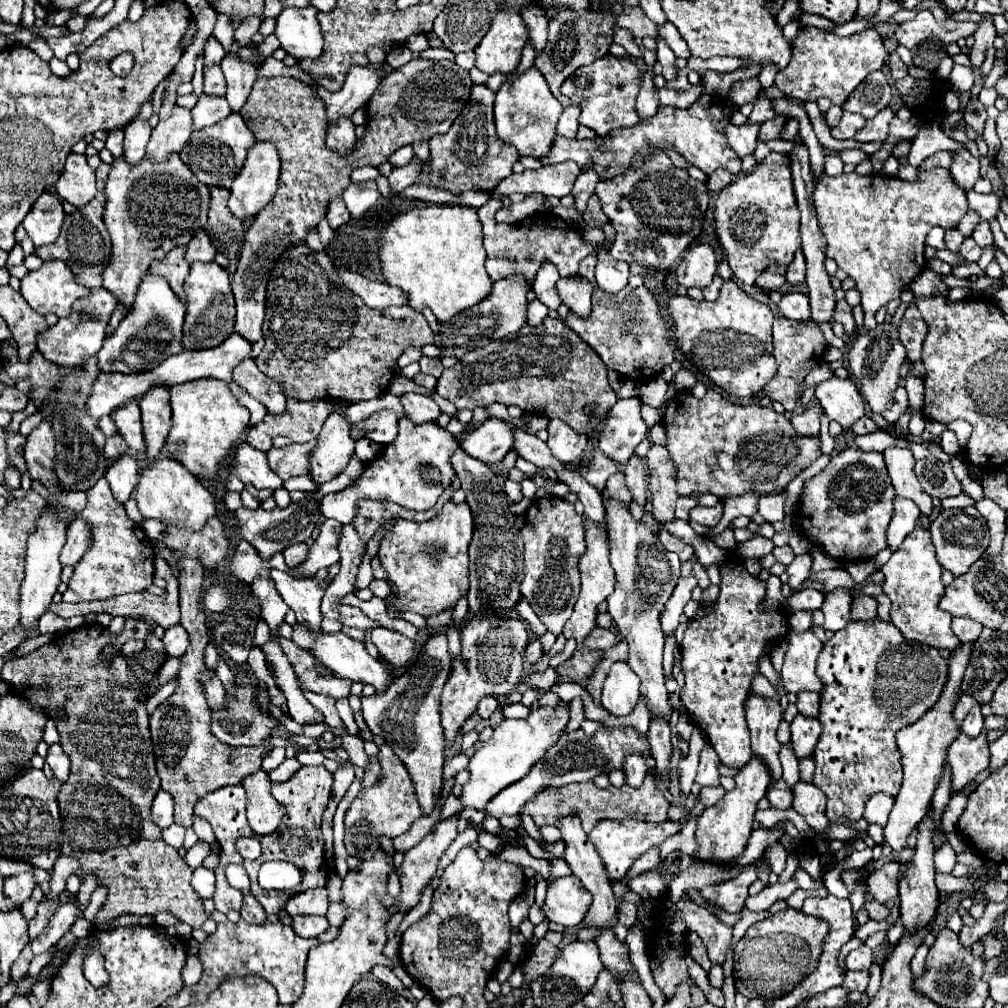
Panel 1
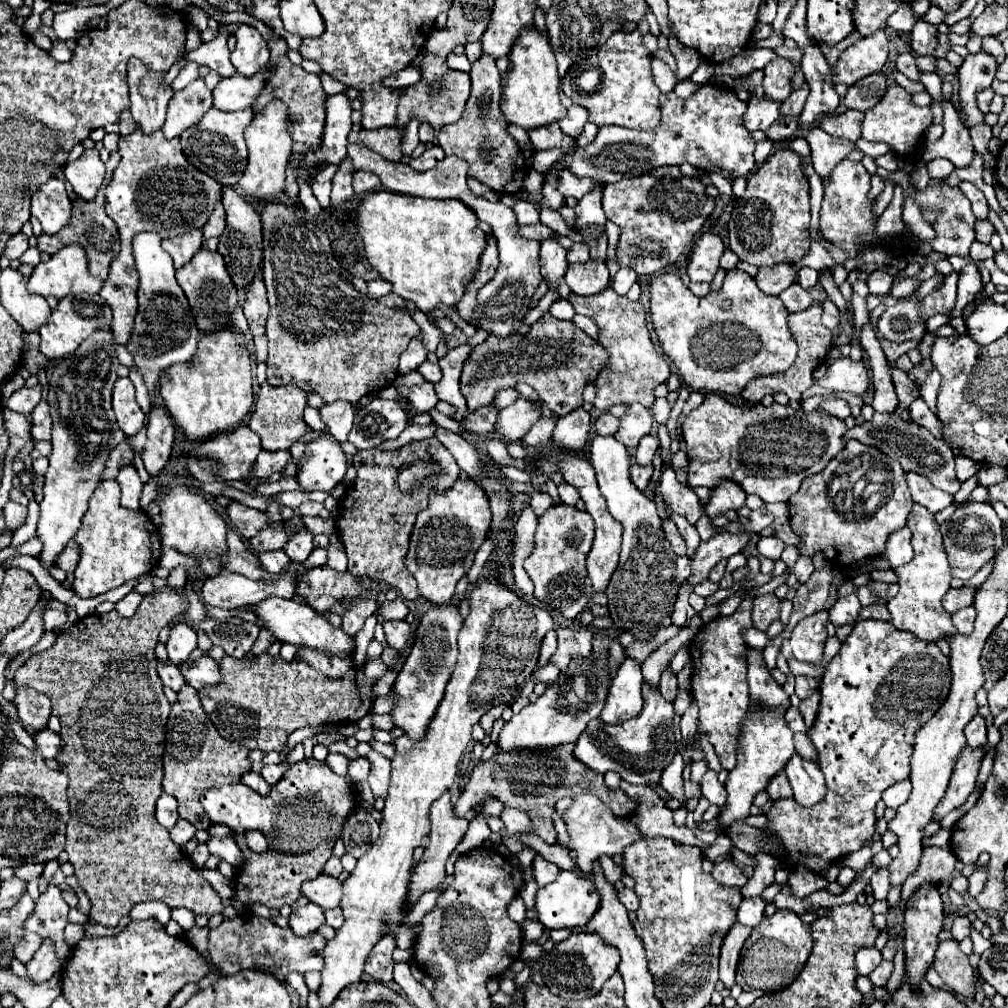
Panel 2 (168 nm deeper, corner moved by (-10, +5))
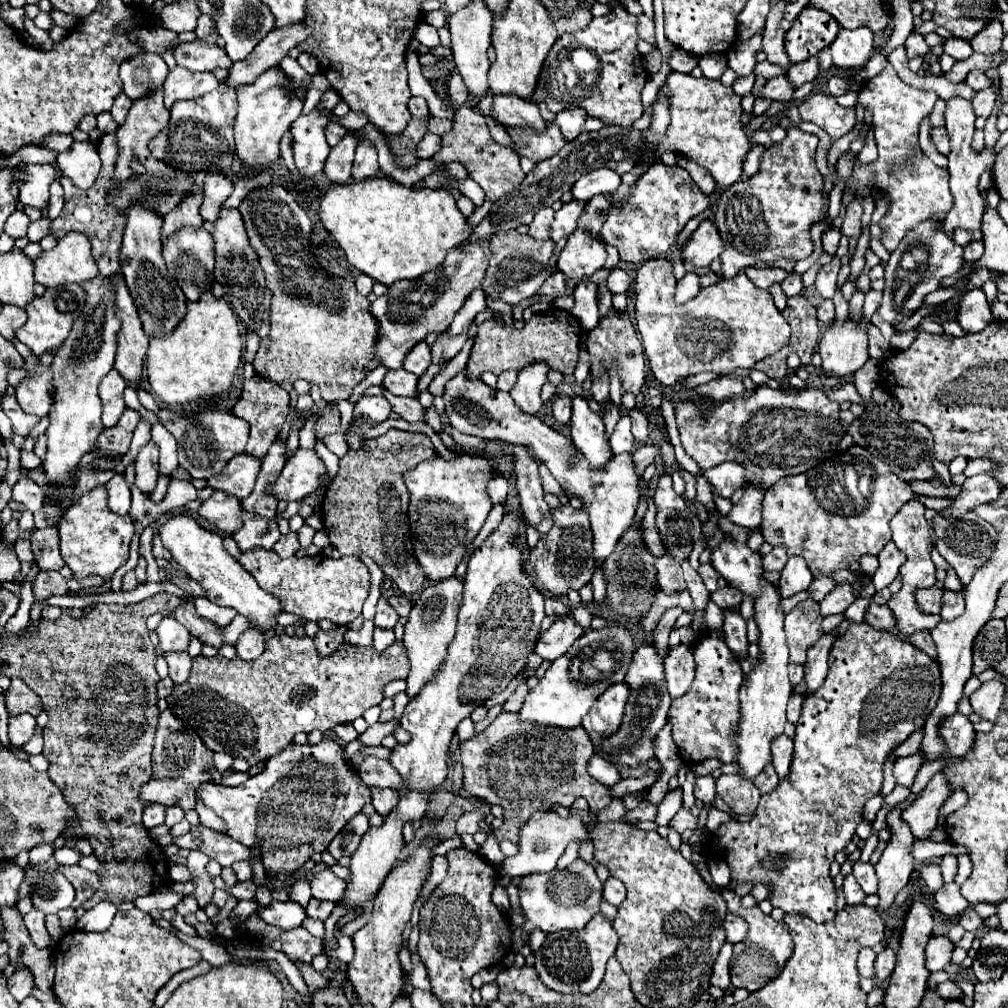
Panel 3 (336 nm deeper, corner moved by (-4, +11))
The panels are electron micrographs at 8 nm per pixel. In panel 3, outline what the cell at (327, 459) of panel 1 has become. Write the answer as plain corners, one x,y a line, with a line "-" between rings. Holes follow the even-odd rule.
299,447
285,463
277,483
273,485
273,495
285,501
297,501
311,495
323,481
327,473
325,463
315,449

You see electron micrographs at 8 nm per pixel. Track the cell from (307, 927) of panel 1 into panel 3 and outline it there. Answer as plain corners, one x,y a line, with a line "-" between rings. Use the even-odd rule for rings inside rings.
271,901
269,907
259,907
257,911
261,915
261,919
265,919
269,925
281,927
281,929
295,929
303,923
303,919
307,917
305,907
295,903
295,901
287,901
287,903
279,903
279,901

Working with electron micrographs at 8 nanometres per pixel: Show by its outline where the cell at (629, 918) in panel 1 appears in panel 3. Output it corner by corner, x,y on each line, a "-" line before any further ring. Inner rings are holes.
609,877
605,883
603,883
603,899
615,907
619,907
627,897
627,889
625,885
615,879
615,877

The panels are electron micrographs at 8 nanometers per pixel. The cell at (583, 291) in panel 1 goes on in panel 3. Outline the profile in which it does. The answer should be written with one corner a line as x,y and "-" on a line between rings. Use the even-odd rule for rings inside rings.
575,229
569,235
567,245
559,253
557,267
565,275
565,279
585,279
595,271
603,269
607,259
605,243
601,239
591,237
583,229

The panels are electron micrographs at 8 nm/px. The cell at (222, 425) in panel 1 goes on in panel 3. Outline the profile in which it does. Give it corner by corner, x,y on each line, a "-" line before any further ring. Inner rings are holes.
203,293
199,303
187,303
185,319
169,335
155,335
147,351
147,379
151,391
165,405
191,405
193,401
225,399
241,363
241,331
225,299

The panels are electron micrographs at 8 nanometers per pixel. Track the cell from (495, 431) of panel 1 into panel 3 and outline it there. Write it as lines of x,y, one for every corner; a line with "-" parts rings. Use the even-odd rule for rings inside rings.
533,363
519,371
517,383
509,393
515,401
515,405
523,413
535,415
541,409
543,401
539,399
539,391
541,391
543,383
547,381
547,373
549,373
549,369
545,363

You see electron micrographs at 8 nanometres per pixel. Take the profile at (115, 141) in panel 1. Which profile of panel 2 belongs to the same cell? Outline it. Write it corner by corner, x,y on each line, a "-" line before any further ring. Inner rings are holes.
127,109
127,111
123,111
121,115
119,115
119,129
121,129
121,135
127,135
127,133
133,133
135,131
135,121
133,121
133,117
131,117
131,111

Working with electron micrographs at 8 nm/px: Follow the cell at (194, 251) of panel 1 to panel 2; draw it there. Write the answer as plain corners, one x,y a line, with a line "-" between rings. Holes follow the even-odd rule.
217,201
215,205
215,211
211,213
207,225
203,227
203,237
205,239
211,239
211,237
219,237
225,229
225,209
221,205
221,201

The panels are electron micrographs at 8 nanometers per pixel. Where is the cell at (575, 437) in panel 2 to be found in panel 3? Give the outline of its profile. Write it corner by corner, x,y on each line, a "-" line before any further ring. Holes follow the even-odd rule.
559,397
553,403
553,417
561,425
569,423
569,419
571,419
571,397

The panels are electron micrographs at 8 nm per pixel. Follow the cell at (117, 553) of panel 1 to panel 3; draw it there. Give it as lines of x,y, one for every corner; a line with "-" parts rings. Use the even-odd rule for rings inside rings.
97,487
97,489
91,489
89,493
85,493
81,497
81,501
75,501
67,511
65,515
61,517
59,521
59,535
61,535
61,557
63,561
67,563
67,567
71,569
73,573
73,579
75,581
83,581
91,575
99,575
103,577
103,581
109,581
113,577
113,573
127,563
129,559
129,545
135,537
135,523
129,515
121,517
117,513
113,513
107,505
107,491
105,487

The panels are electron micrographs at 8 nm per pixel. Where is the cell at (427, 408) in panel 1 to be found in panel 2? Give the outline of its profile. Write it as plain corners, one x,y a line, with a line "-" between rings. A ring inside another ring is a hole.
423,383
423,385
413,387
407,399
409,399
409,403
411,403
417,411
421,411
421,413
423,413
423,411
433,409
433,407
435,407
435,403
439,401
431,383

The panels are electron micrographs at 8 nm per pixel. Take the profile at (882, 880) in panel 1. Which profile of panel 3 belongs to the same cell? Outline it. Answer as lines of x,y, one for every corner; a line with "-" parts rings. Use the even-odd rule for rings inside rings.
857,861
857,863
853,865
853,875
855,875
857,883
861,885
861,889
863,889
867,895
871,895
871,893
877,891
877,877
875,877
875,869
873,869
871,863
861,863
861,861

